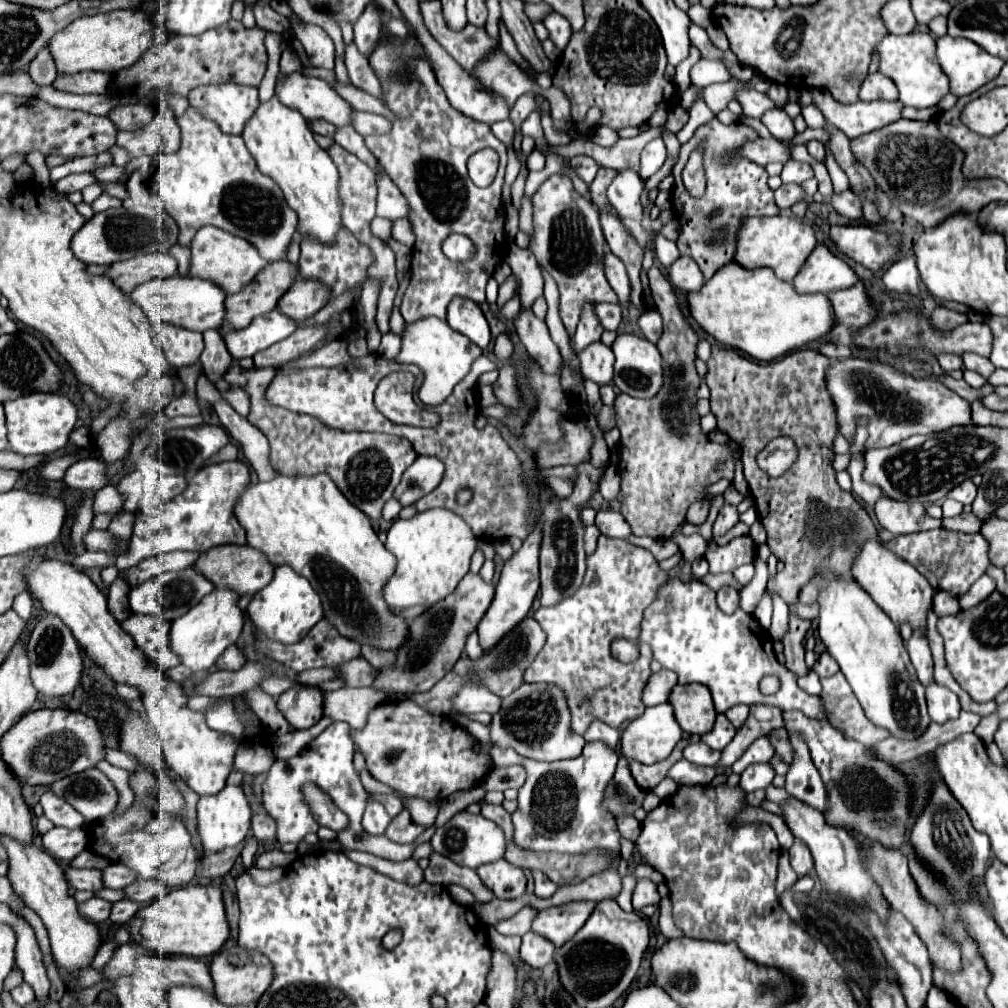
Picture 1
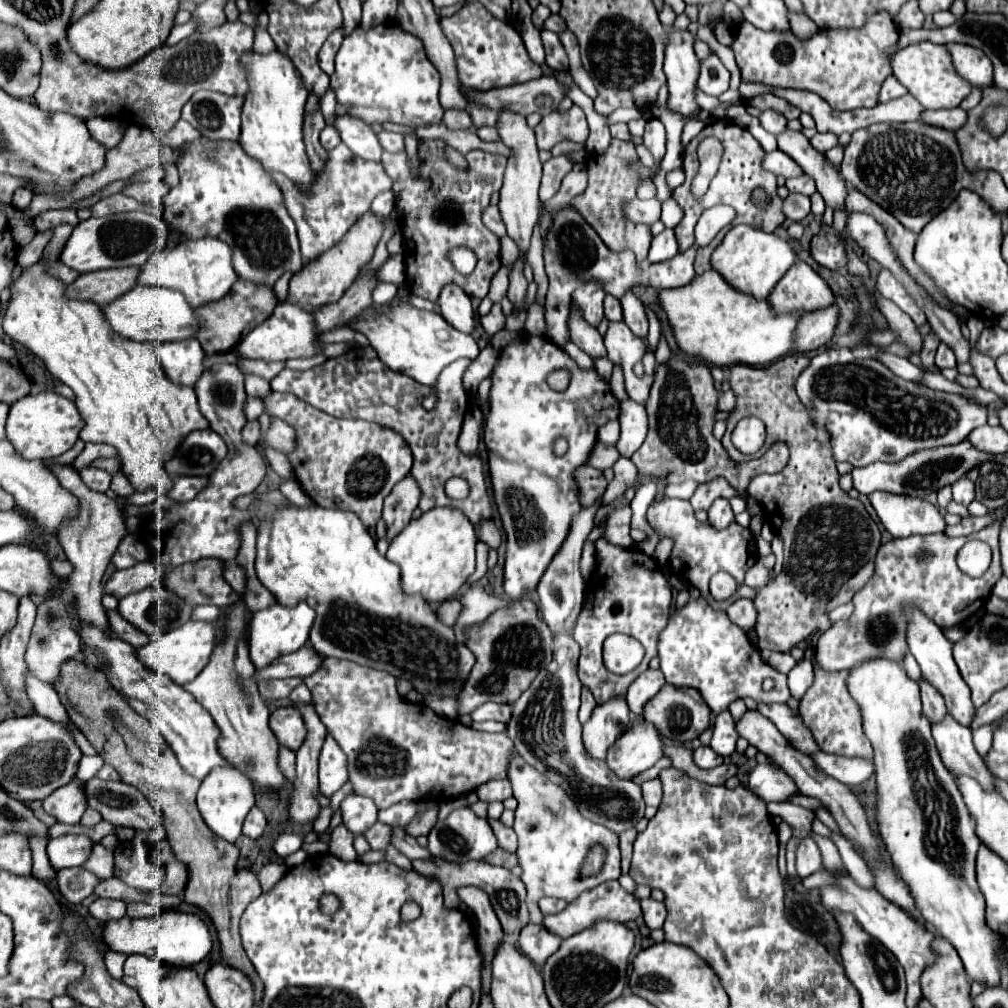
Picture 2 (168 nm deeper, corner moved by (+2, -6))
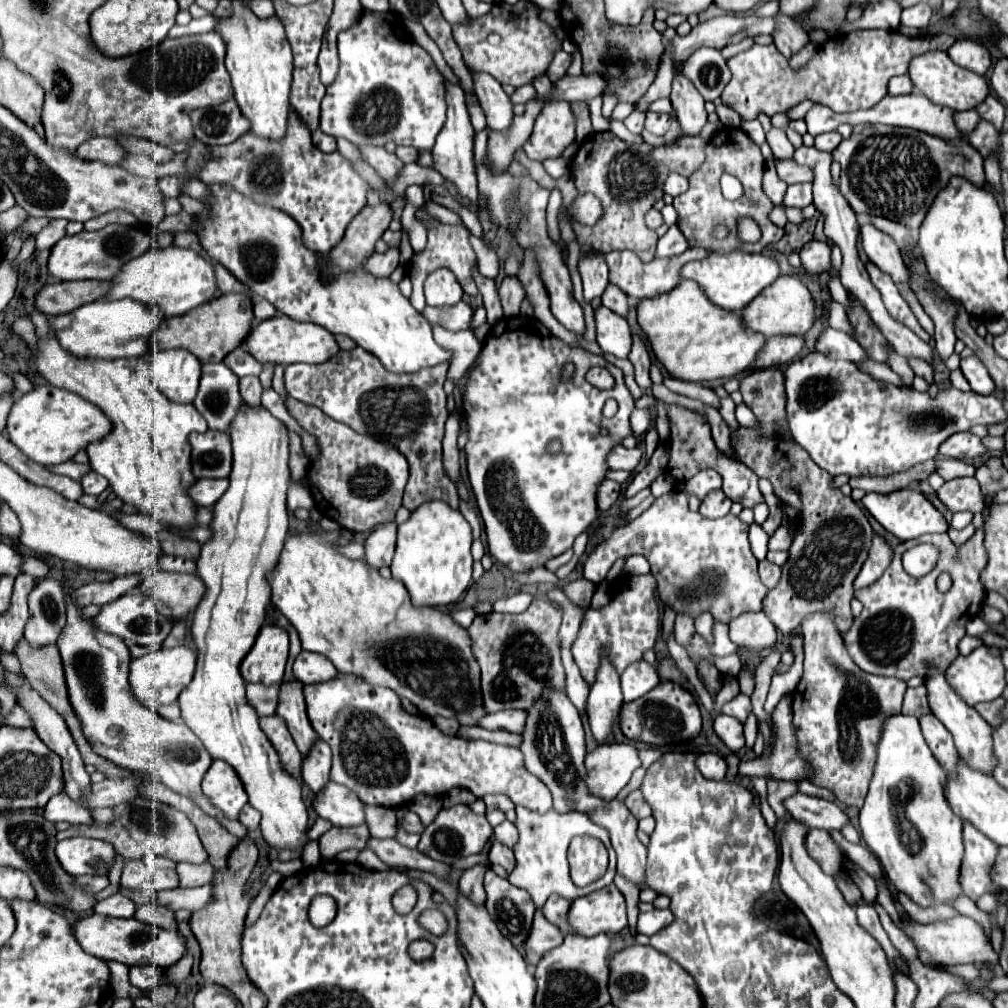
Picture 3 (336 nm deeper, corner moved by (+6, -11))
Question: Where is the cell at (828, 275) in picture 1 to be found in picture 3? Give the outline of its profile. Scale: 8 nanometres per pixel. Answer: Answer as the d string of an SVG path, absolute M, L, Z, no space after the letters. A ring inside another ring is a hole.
M781 275L775 283L771 283L771 287L765 287L741 311L741 321L749 331L761 333L765 337L773 337L773 335L797 335L797 337L803 337L811 329L811 325L815 321L813 309L815 309L813 297L811 297L809 289L803 285L803 281L797 279L797 277Z

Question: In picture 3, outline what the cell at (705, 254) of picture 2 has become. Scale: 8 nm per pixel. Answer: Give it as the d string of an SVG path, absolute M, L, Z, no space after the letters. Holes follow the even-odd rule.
M723 127L719 129L719 133L709 141L707 145L707 159L705 163L699 167L699 171L695 171L695 175L689 177L689 189L673 199L673 207L679 215L679 229L681 233L687 237L691 247L707 247L711 251L717 253L729 253L735 249L757 253L763 251L767 245L777 243L783 237L783 229L775 227L769 221L769 211L773 209L773 203L767 199L767 195L761 189L761 179L763 179L763 169L765 169L765 159L761 155L761 149L747 137L747 133L743 133L739 127ZM723 173L731 173L735 175L741 185L743 185L743 197L737 201L727 201L721 195L721 187L719 187L719 179ZM741 215L749 215L757 221L757 225L763 231L763 237L759 243L743 243L737 236L737 217ZM717 223L725 223L725 227L729 227L729 235L723 241L711 237L711 229Z

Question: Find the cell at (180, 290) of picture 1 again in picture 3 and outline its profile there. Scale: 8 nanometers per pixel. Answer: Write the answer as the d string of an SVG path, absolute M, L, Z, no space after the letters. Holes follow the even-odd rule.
M131 299L119 301L93 301L81 305L79 309L63 315L55 315L49 319L51 333L59 341L59 345L75 357L97 357L97 359L121 359L121 357L141 357L151 349L149 337L159 323L163 323L165 315L161 311L147 311L143 303L135 303Z

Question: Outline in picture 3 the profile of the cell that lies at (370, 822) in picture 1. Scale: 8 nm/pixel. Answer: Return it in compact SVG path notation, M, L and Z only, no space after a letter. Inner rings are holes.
M329 781L313 799L313 809L319 817L337 827L353 827L365 823L365 811L359 797L347 787Z

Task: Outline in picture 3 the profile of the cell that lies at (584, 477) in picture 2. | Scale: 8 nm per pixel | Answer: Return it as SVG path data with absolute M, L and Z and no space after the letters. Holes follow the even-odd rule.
M605 479L601 485L599 485L599 495L597 495L597 503L599 503L599 511L607 511L611 509L619 497L621 497L623 489L619 483L611 481L611 479Z

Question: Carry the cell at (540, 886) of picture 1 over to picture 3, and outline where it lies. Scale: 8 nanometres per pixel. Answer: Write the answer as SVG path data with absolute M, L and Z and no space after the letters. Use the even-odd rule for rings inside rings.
M551 895L545 905L543 905L543 915L555 923L563 933L571 933L571 925L567 921L567 913L569 913L569 907L571 907L571 901L569 899L563 899L559 895Z

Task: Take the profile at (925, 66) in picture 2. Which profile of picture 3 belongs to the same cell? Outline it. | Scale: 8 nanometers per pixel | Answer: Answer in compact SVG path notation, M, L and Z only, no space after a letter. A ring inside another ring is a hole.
M931 51L931 53L923 53L915 57L909 65L909 75L911 75L911 81L915 83L915 91L927 95L933 103L951 107L955 111L975 109L989 95L987 79L983 75L975 75L973 71L967 71L955 65L953 59L945 51Z

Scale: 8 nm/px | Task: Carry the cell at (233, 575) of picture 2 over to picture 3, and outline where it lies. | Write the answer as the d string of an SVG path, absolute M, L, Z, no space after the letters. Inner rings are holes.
M243 403L243 407L239 407L239 411L237 411L237 415L235 415L235 419L233 419L233 423L231 423L231 427L229 427L229 433L231 433L229 437L231 437L231 445L233 445L233 471L231 471L231 475L229 475L231 485L229 485L229 489L225 491L225 495L213 505L213 519L211 519L211 523L207 525L209 531L211 531L211 537L203 543L203 547L201 547L201 557L197 559L199 577L203 579L203 583L205 583L205 587L207 587L207 589L205 589L205 595L203 595L203 601L197 605L195 615L193 615L193 621L191 621L191 627L189 627L191 639L193 639L193 643L195 643L195 647L197 647L197 667L195 667L195 675L193 675L191 683L181 691L178 702L183 719L187 721L187 725L193 729L193 733L203 741L203 745L207 747L207 751L211 753L211 757L213 757L213 759L223 759L223 761L227 761L227 763L237 771L237 775L241 777L241 781L243 781L243 785L245 785L245 791L247 791L247 795L249 795L249 803L251 803L257 811L261 811L261 833L263 833L265 841L267 841L273 849L277 849L277 851L289 849L289 851L297 851L297 853L301 855L301 853L303 853L303 847L309 843L309 837L307 837L309 815L307 815L307 807L305 807L305 803L303 803L303 799L301 799L301 783L295 781L291 775L287 775L287 773L283 771L283 767L281 767L281 763L279 763L279 757L277 757L273 745L269 743L269 739L265 737L265 733L263 733L261 727L259 727L259 719L257 719L255 709L251 709L251 707L247 705L247 699L245 699L245 681L243 681L243 677L241 677L241 673L239 673L239 665L241 665L243 657L245 657L245 655L249 653L249 649L253 647L253 643L255 643L255 639L257 639L257 633L259 633L261 625L265 623L265 607L271 603L271 585L269 585L267 575L269 575L269 571L275 569L275 563L279 561L279 553L281 553L281 549L283 549L283 543L285 543L285 539L287 539L287 535L289 535L289 511L287 511L287 487L289 487L289 477L291 477L291 473L289 473L289 431L287 431L287 427L285 427L277 417L273 417L263 405L251 407L251 405Z

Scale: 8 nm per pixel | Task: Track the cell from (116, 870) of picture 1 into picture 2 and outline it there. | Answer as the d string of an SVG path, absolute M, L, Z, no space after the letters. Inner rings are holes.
M157 864L135 866L133 870L125 872L121 880L131 888L153 892L159 888L159 882L163 882L163 866L157 866Z

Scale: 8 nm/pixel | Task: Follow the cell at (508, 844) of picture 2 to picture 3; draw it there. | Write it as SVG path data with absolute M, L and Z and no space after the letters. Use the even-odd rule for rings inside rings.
M497 841L491 845L491 851L489 851L489 859L493 865L501 865L507 873L513 871L515 867L515 857L513 857L513 851L505 845L499 845Z

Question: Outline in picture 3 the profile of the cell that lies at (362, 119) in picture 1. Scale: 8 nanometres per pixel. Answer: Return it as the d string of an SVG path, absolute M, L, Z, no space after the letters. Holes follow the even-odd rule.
M397 147L395 155L403 161L403 163L415 163L419 159L419 151L415 147Z

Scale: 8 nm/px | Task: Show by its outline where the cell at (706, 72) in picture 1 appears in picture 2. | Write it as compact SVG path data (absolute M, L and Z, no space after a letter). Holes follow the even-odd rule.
M711 56L701 64L697 86L709 96L719 96L729 88L729 78L729 70L721 64L721 60L717 56Z

